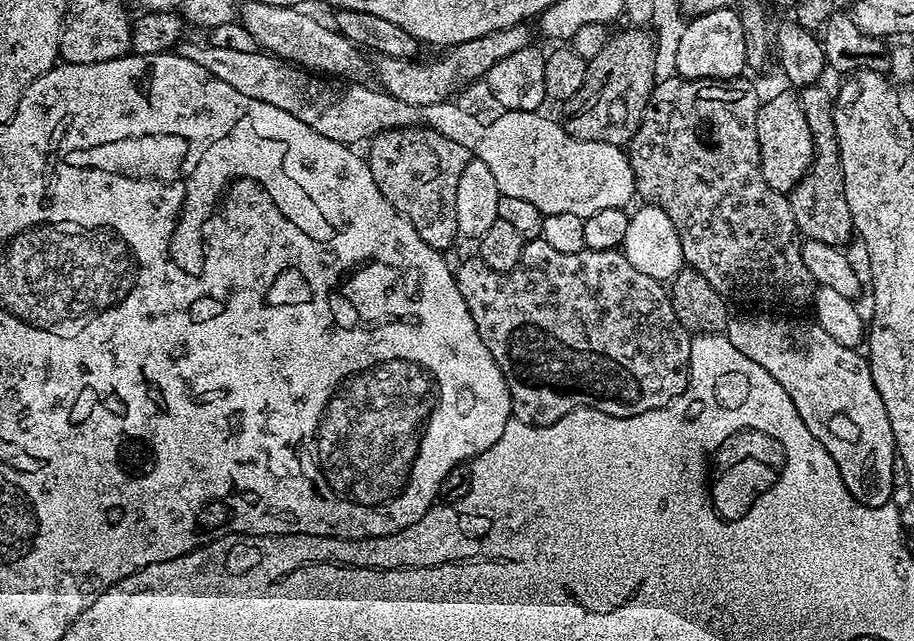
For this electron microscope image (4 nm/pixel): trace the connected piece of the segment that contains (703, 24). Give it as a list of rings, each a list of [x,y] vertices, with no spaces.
[[[735,7],[710,10],[701,16],[691,17],[683,25],[679,34],[677,48],[677,76],[685,76],[687,80],[730,80],[741,75],[746,68],[745,39],[742,36],[742,24]]]

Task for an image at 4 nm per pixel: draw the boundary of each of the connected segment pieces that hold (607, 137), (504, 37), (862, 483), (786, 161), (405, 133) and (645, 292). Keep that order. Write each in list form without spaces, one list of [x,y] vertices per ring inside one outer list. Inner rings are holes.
[[[627,29],[613,33],[601,53],[588,61],[586,82],[582,82],[582,90],[578,90],[570,102],[576,115],[570,128],[581,140],[601,140],[624,146],[635,132],[640,131],[644,112],[652,100],[652,90],[658,83],[655,76],[656,45],[649,31]]]
[[[527,23],[515,24],[506,30],[494,30],[490,34],[482,34],[482,38],[470,38],[470,42],[453,44],[445,47],[437,60],[420,60],[413,58],[390,58],[377,55],[376,61],[371,61],[370,68],[376,71],[375,83],[398,102],[410,102],[410,106],[430,106],[440,104],[449,99],[463,84],[472,84],[475,80],[483,81],[487,77],[490,66],[494,62],[502,62],[509,54],[517,50],[533,47],[532,32]]]
[[[748,316],[741,324],[729,323],[726,335],[736,348],[760,348],[758,359],[762,370],[766,370],[766,374],[770,374],[770,378],[774,378],[774,382],[778,382],[786,394],[790,394],[790,402],[794,402],[810,434],[814,434],[830,458],[834,458],[842,481],[852,497],[872,508],[889,503],[893,499],[892,487],[896,484],[896,472],[898,476],[896,439],[886,414],[886,406],[882,406],[878,386],[874,386],[867,359],[857,349],[842,346],[842,342],[834,342],[834,338],[830,338],[830,334],[826,334],[826,330],[822,330],[822,326],[815,322],[799,324],[796,320],[775,320],[772,316]]]
[[[795,91],[780,92],[765,99],[758,110],[758,150],[762,178],[770,190],[791,193],[792,187],[808,173],[814,158],[814,138],[806,122],[806,114]]]
[[[413,126],[411,128],[392,128],[388,132],[379,132],[373,136],[367,145],[366,159],[370,166],[370,174],[374,174],[374,182],[378,182],[378,190],[402,213],[418,230],[418,238],[426,242],[426,246],[448,250],[455,240],[458,240],[458,218],[456,217],[456,199],[458,198],[458,178],[462,178],[462,170],[466,170],[470,153],[459,140],[446,138],[440,132],[433,132],[431,128]]]
[[[541,238],[525,243],[520,264],[514,266],[509,272],[490,270],[490,266],[486,266],[486,262],[472,258],[472,260],[462,261],[460,265],[457,263],[454,275],[462,298],[466,298],[466,310],[470,310],[470,318],[474,318],[474,326],[478,330],[482,342],[486,342],[486,350],[490,350],[494,362],[498,362],[498,370],[502,370],[502,374],[506,378],[506,386],[510,390],[512,399],[512,415],[524,424],[533,424],[534,426],[553,424],[579,408],[597,408],[598,411],[611,416],[646,414],[646,410],[665,408],[686,390],[692,336],[688,329],[682,326],[682,322],[678,322],[678,318],[674,314],[669,289],[661,281],[650,278],[650,274],[642,274],[642,270],[634,270],[634,266],[630,266],[623,251],[585,248],[578,254],[562,254]]]

